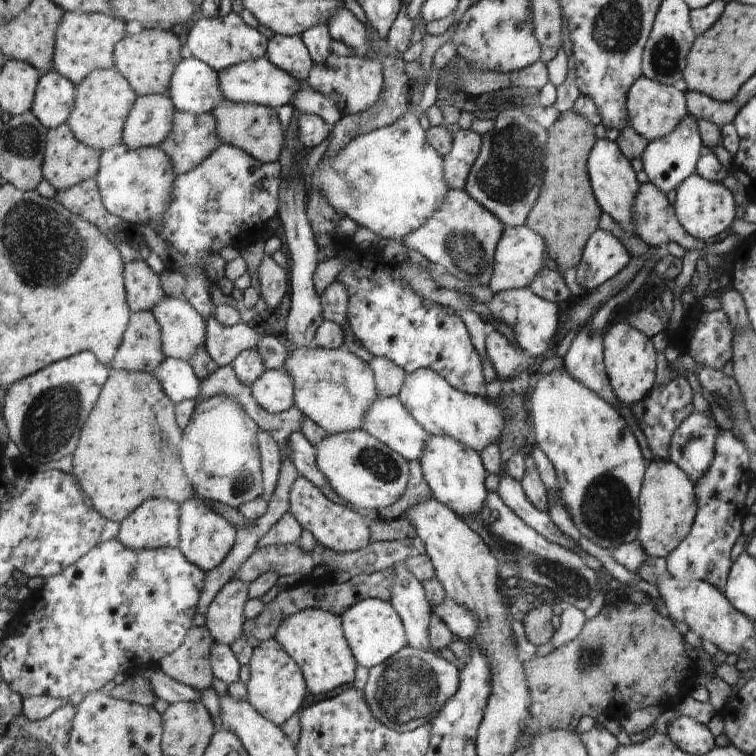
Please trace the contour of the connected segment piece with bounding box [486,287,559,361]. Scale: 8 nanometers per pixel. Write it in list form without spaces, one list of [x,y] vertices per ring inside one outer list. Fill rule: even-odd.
[[[530,287],[496,293],[486,304],[497,321],[505,322],[512,328],[520,348],[533,359],[538,361],[545,357],[554,345],[552,338],[555,338],[558,328],[559,305],[536,296]]]

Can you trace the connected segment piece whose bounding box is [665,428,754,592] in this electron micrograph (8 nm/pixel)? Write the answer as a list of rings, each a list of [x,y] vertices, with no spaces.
[[[720,428],[711,468],[694,484],[698,510],[690,534],[665,558],[670,576],[677,581],[706,581],[723,592],[727,586],[726,578],[729,577],[728,570],[732,562],[730,551],[742,532],[744,519],[750,513],[746,496],[753,483],[754,474],[750,469],[747,448],[733,430]]]

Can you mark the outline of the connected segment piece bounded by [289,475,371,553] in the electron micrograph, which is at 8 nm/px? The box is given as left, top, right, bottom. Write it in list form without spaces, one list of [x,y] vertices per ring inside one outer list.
[[[298,475],[289,492],[289,511],[303,530],[309,530],[323,547],[336,552],[365,549],[371,544],[369,525],[363,516],[343,504],[335,503],[302,475]]]

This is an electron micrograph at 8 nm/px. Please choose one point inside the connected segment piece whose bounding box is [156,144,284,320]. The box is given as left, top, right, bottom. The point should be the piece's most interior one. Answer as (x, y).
(227, 200)

